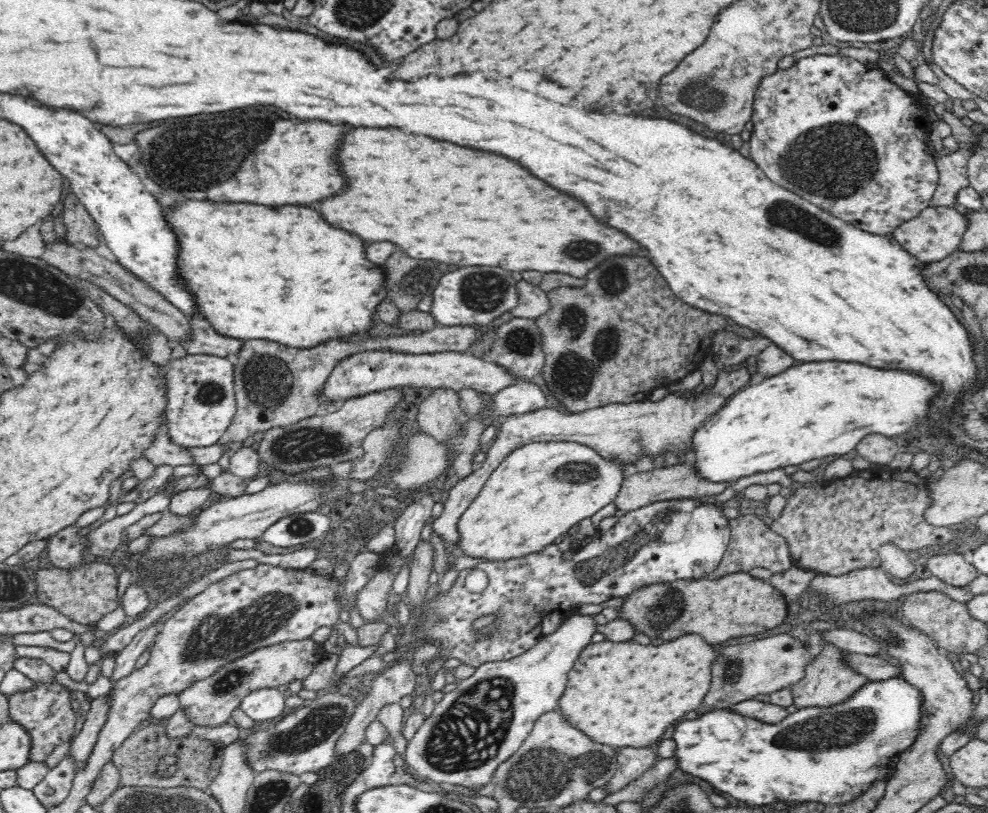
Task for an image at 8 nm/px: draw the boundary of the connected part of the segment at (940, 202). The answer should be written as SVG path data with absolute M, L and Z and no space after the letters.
M963 149L935 160L939 170L939 181L930 206L957 206L957 192L970 187L967 175L970 156L971 151Z

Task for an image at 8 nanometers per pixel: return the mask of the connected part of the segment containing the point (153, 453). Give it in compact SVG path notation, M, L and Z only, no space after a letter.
M164 432L156 435L154 442L145 452L145 458L153 462L157 467L167 464L172 468L176 468L177 466L195 464L192 453L188 449L183 449L172 443Z

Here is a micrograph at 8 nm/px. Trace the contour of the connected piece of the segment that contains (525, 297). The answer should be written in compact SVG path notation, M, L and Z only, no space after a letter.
M524 280L517 282L516 288L519 292L519 305L514 310L511 310L506 319L536 319L548 310L547 292L544 292L538 285L533 286Z

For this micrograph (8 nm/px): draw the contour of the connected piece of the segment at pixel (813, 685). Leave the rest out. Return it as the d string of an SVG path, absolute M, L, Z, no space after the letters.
M821 641L818 652L814 654L812 661L805 668L805 675L802 680L790 686L793 694L794 704L797 708L806 708L806 706L834 706L846 700L854 694L858 688L862 688L869 681L863 674L856 672L847 662L845 656L846 650L838 648L831 642Z

